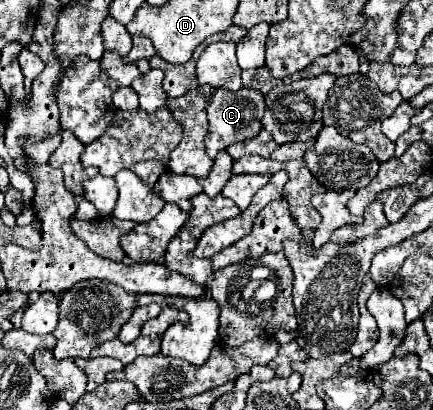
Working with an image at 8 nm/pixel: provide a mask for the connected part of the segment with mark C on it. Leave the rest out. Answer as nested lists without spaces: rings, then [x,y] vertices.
[[[218,88],[218,92],[212,96],[206,112],[208,112],[208,122],[210,122],[210,132],[204,138],[204,146],[206,146],[206,154],[210,158],[216,158],[216,154],[220,150],[226,150],[226,146],[254,138],[260,132],[260,128],[262,128],[260,118],[264,116],[264,98],[256,90],[242,88],[238,92],[230,92],[226,88]]]

